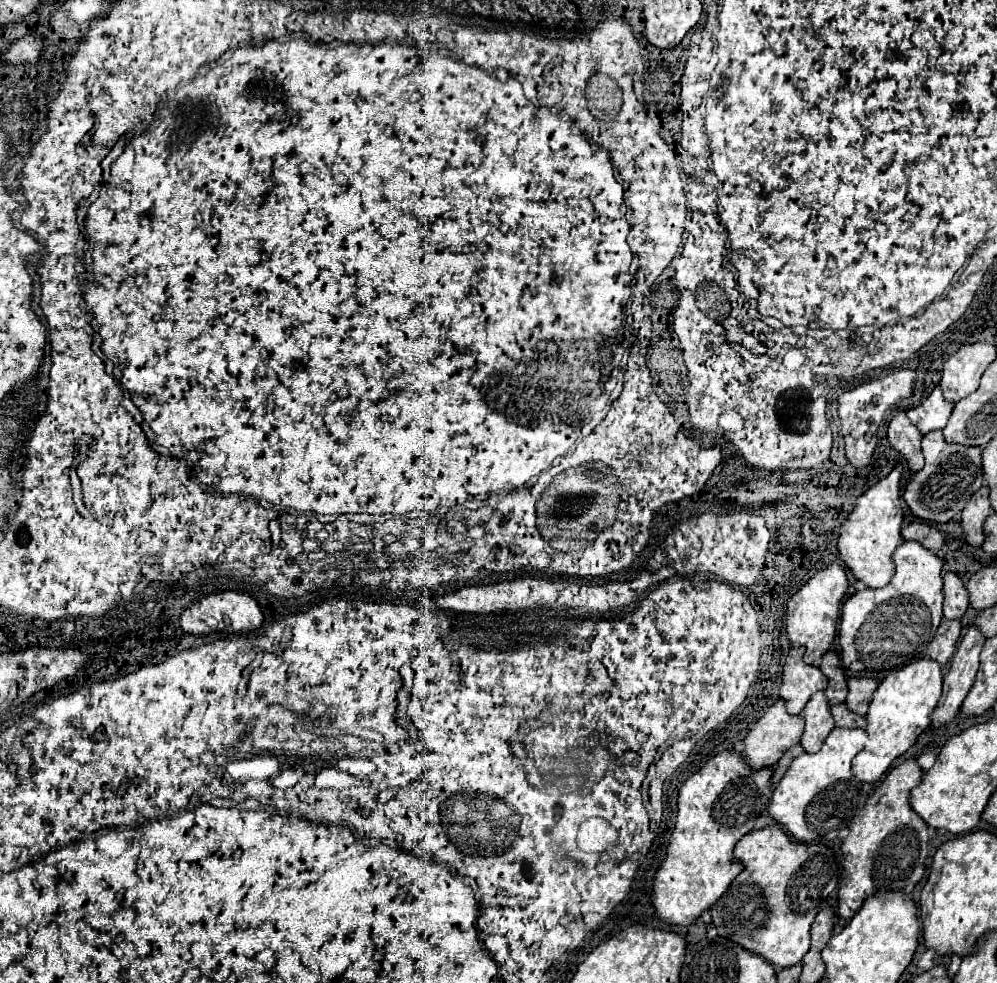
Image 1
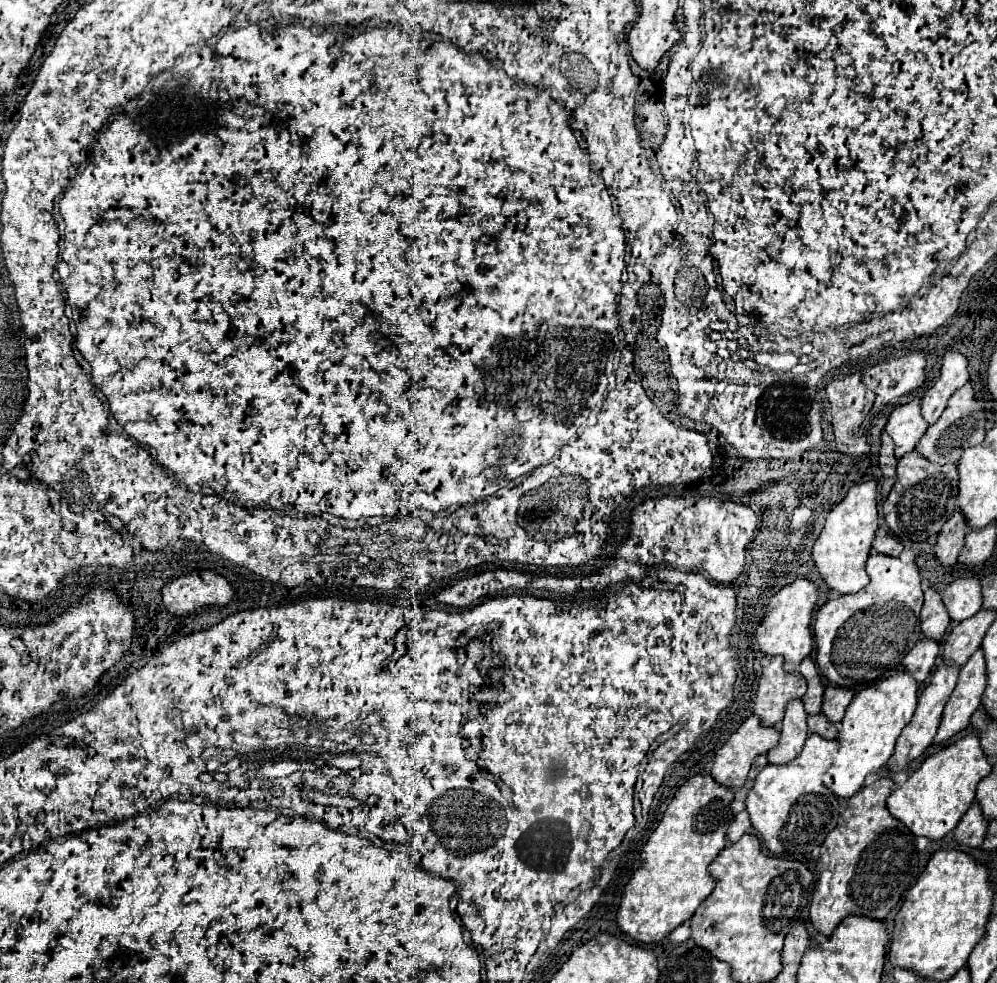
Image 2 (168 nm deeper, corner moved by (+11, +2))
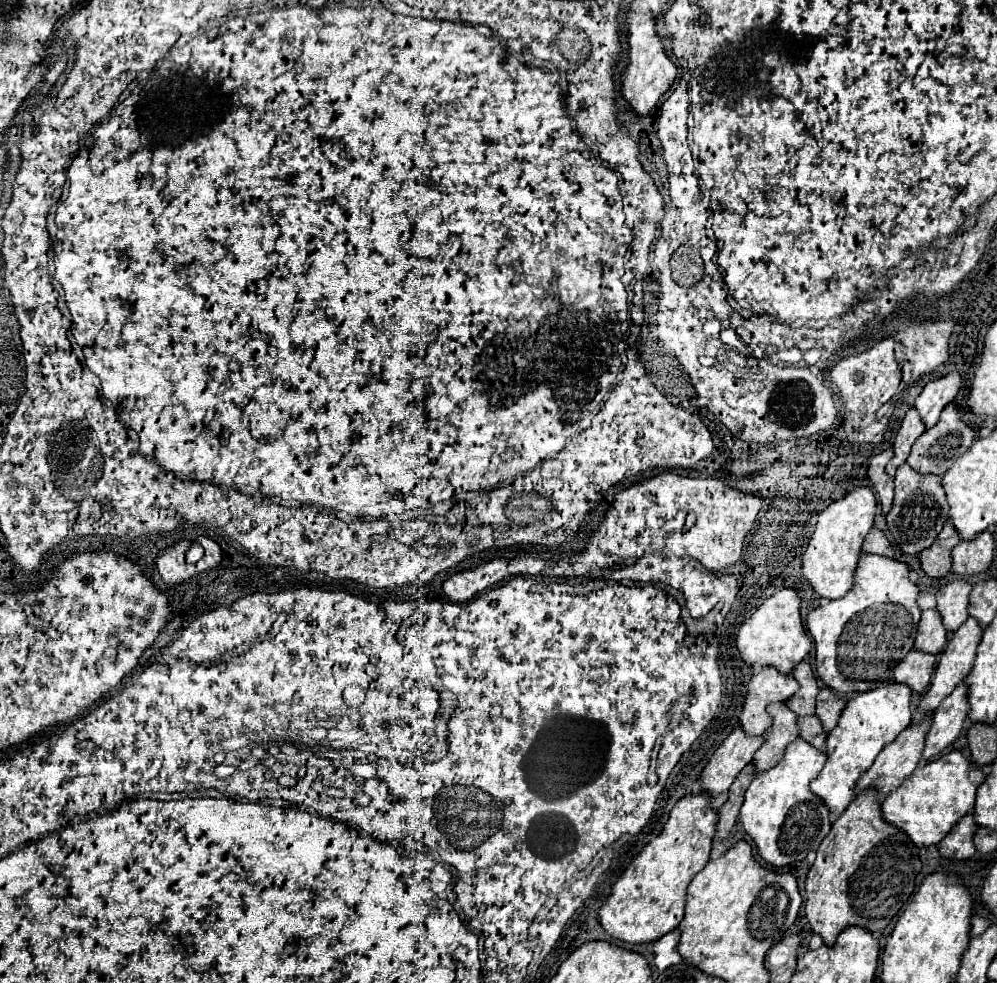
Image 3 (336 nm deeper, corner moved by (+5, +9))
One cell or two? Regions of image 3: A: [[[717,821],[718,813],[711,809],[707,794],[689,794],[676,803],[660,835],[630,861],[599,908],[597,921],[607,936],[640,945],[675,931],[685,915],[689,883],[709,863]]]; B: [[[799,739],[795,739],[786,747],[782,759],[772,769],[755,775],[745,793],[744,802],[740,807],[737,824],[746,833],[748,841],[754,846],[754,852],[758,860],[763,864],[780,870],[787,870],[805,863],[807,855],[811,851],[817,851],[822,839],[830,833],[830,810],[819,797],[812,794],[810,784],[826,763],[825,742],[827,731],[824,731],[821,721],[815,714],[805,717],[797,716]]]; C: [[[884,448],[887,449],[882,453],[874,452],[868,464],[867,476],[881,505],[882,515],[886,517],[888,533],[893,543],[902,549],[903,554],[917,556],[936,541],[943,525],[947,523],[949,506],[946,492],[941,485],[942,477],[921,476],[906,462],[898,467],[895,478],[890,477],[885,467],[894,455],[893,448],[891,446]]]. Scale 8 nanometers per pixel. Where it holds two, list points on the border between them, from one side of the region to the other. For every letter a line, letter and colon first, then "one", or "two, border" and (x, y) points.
A: one
B: two, border (799, 738), (803, 738), (822, 752)
C: two, border (894, 478), (892, 504), (885, 516)

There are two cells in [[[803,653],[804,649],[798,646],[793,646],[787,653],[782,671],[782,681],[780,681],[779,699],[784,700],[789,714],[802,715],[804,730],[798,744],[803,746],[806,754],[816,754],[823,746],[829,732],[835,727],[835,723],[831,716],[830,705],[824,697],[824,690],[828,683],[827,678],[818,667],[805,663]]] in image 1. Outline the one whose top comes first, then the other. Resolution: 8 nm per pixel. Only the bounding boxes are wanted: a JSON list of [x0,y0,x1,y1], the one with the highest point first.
[[779,646,827,715],[798,691,835,754]]

